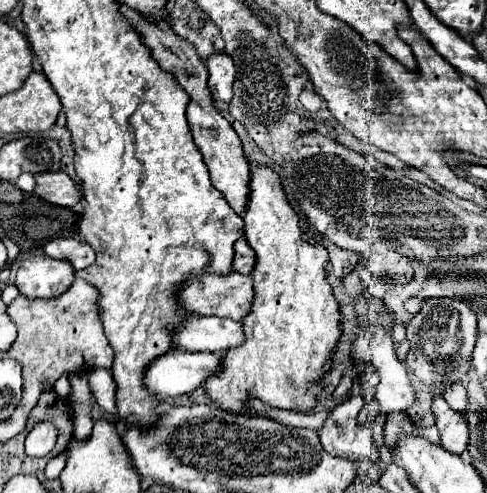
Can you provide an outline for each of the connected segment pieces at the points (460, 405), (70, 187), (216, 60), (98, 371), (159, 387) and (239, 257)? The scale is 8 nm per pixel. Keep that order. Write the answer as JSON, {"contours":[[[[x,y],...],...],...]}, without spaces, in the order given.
{"contours":[[[[452,382],[443,398],[452,410],[456,410],[456,412],[466,410],[466,390],[464,390],[464,386],[460,382]]],[[[42,172],[36,174],[34,178],[36,178],[34,194],[54,206],[72,208],[82,198],[82,192],[76,186],[76,182],[64,172]]],[[[214,54],[206,60],[210,78],[208,78],[208,88],[212,92],[214,100],[222,100],[226,104],[232,102],[234,90],[232,90],[232,80],[236,74],[234,62],[226,54]]],[[[94,368],[88,376],[88,382],[90,382],[90,388],[94,392],[94,398],[98,402],[98,406],[116,416],[118,414],[118,408],[116,408],[116,382],[110,374],[110,370],[106,368]]],[[[170,350],[162,356],[158,356],[150,366],[144,370],[144,386],[150,390],[150,394],[158,394],[160,398],[168,396],[180,396],[190,394],[194,388],[198,388],[212,372],[220,370],[220,354],[216,352],[184,352],[184,350]]],[[[244,238],[236,240],[236,254],[234,254],[232,270],[242,272],[242,274],[250,274],[252,266],[254,266],[254,250],[248,246],[248,242]]]]}

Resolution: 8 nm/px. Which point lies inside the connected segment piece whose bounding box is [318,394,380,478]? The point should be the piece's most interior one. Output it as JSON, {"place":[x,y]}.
{"place":[342,435]}

